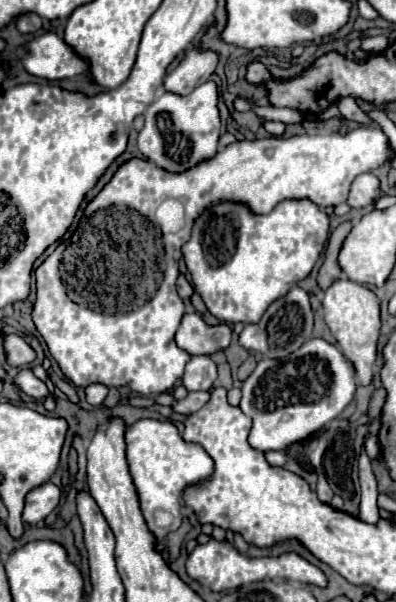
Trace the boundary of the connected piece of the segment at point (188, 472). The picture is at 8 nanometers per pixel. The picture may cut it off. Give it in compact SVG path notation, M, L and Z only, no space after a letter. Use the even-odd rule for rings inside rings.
M139 420L133 426L127 428L125 434L127 440L127 462L131 468L133 484L137 488L139 500L141 500L141 512L149 526L149 532L161 540L169 532L177 530L181 526L183 514L181 514L181 496L187 486L195 486L199 482L205 482L213 474L213 460L205 452L201 444L185 442L171 422L161 420ZM165 510L173 514L175 520L155 520L155 512Z

